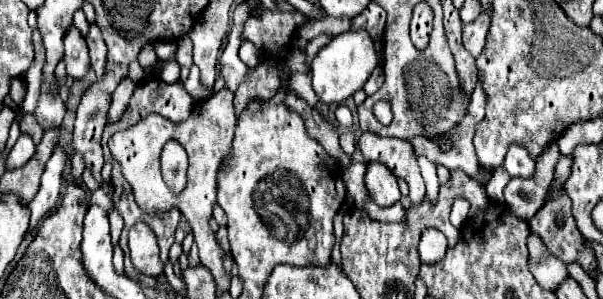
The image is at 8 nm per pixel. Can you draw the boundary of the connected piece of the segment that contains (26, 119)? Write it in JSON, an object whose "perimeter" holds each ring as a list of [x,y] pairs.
{"perimeter":[[[25,114],[19,118],[16,115],[16,118],[19,122],[21,132],[30,135],[32,137],[34,143],[37,145],[43,137],[44,130],[38,124],[38,122],[36,122],[34,115],[33,114]]]}

